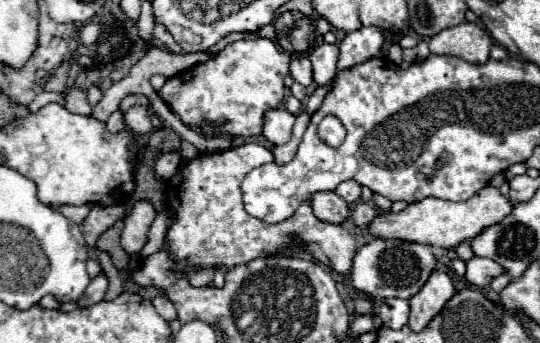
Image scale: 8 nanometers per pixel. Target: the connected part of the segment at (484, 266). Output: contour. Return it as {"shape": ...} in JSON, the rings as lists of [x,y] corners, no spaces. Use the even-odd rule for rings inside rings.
{"shape":[[[475,256],[475,258],[471,258],[467,262],[467,274],[465,274],[465,278],[471,284],[475,284],[475,286],[487,286],[495,276],[505,274],[505,272],[507,270],[501,264],[497,264],[495,260]]]}

